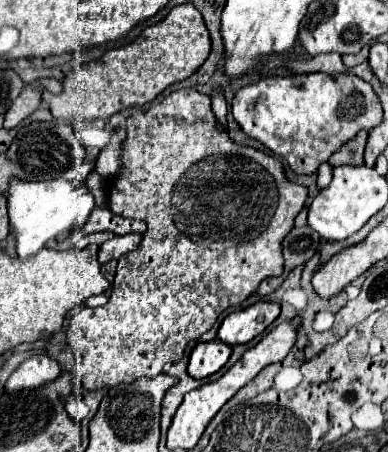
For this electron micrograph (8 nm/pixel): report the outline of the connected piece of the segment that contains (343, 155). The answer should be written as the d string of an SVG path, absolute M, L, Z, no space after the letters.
M360 130L354 138L350 138L344 146L338 148L336 154L330 156L330 164L332 166L338 166L338 164L352 164L352 166L360 166L364 160L362 160L362 154L364 154L364 146L366 146L366 136L368 132L366 130Z

